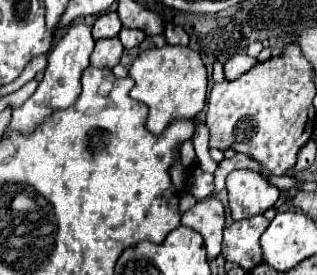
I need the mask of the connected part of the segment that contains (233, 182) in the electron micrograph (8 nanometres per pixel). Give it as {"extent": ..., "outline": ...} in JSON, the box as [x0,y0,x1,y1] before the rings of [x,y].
{"extent":[227,169,279,221],"outline":[[[249,169],[227,175],[227,193],[233,221],[265,213],[279,199],[279,189]]]}

